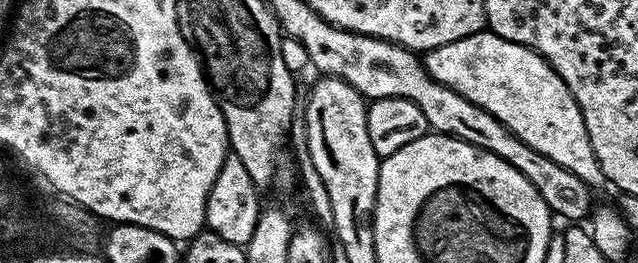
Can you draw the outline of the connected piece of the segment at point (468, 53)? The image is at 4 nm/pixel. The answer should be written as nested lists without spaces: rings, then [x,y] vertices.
[[[485,29],[427,52],[426,66],[434,81],[445,83],[466,101],[484,107],[539,155],[545,155],[592,189],[605,182],[578,101],[574,101],[566,81],[531,47],[506,41]]]

